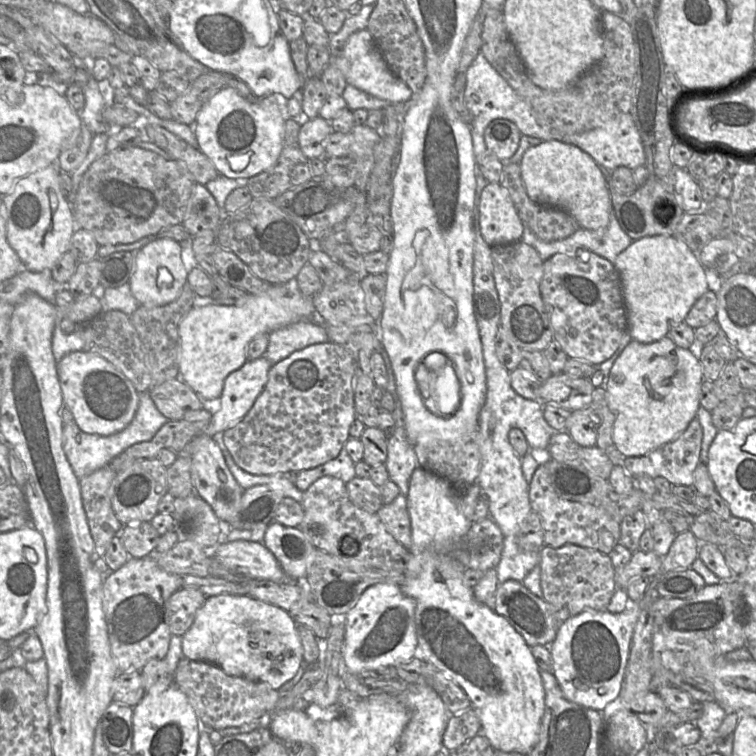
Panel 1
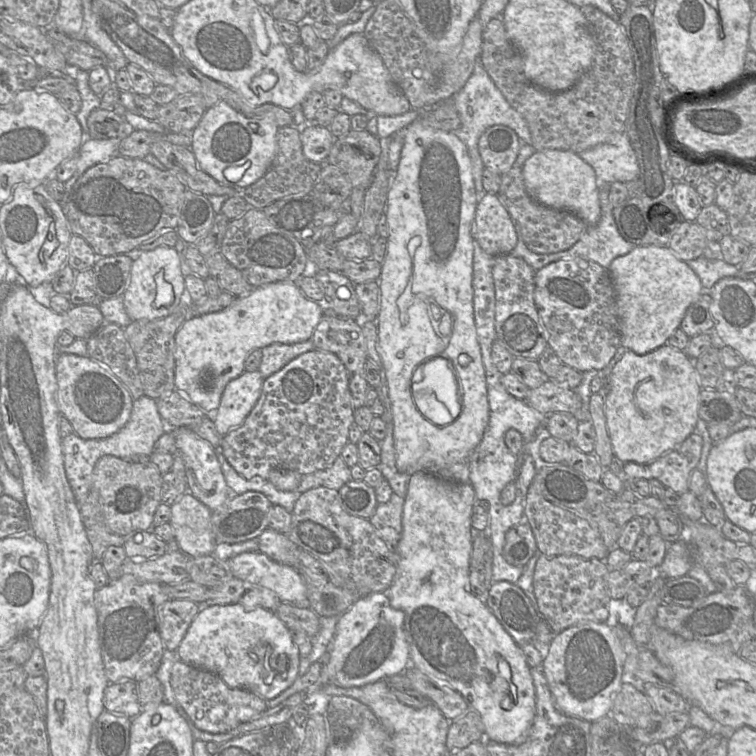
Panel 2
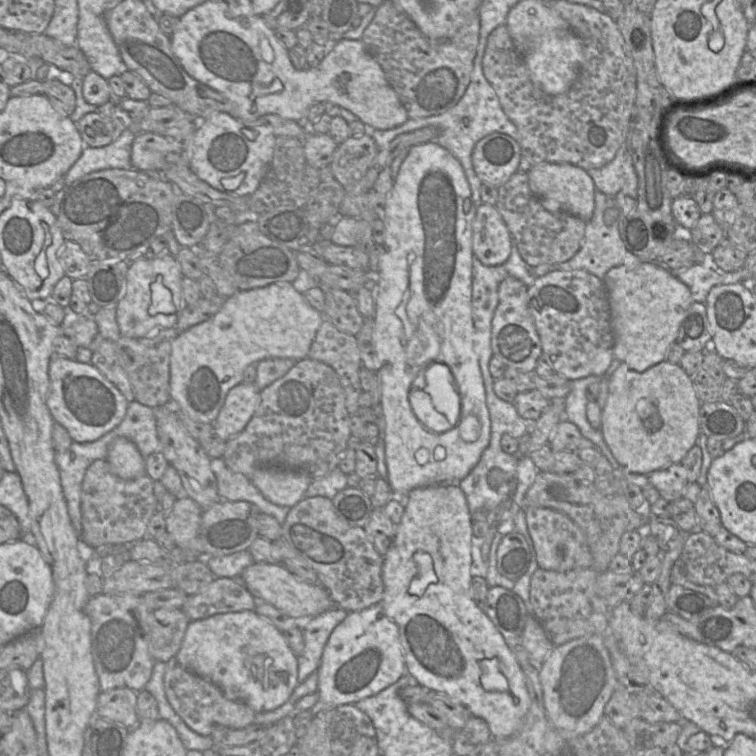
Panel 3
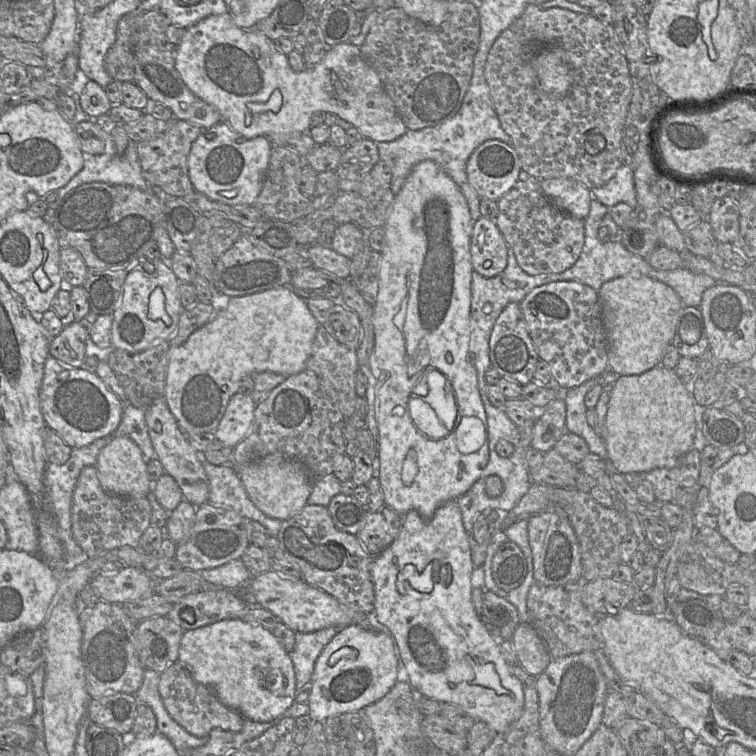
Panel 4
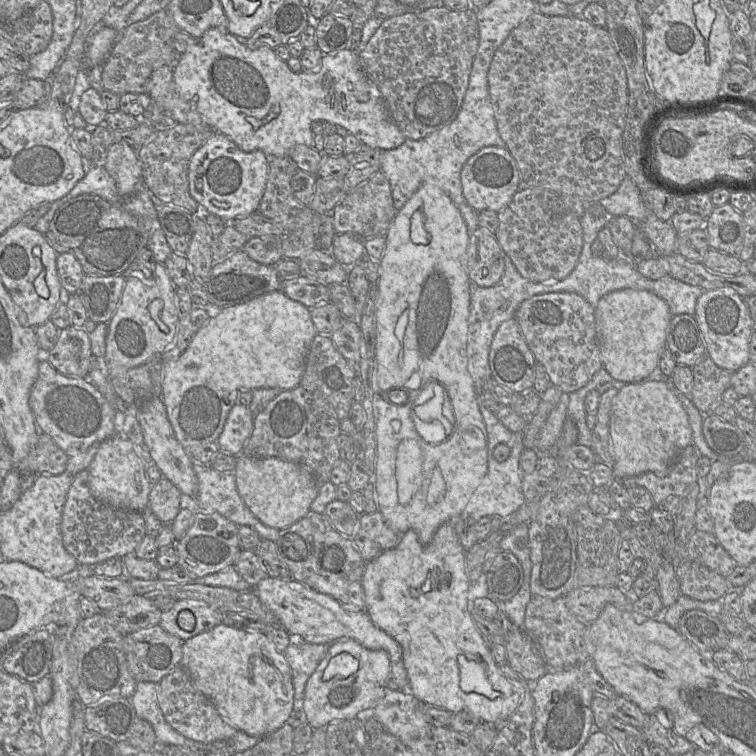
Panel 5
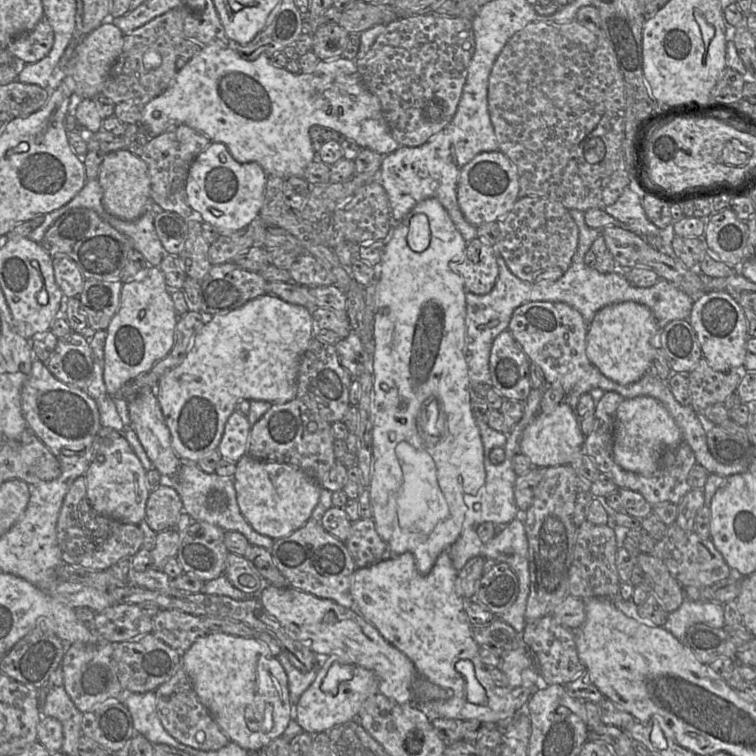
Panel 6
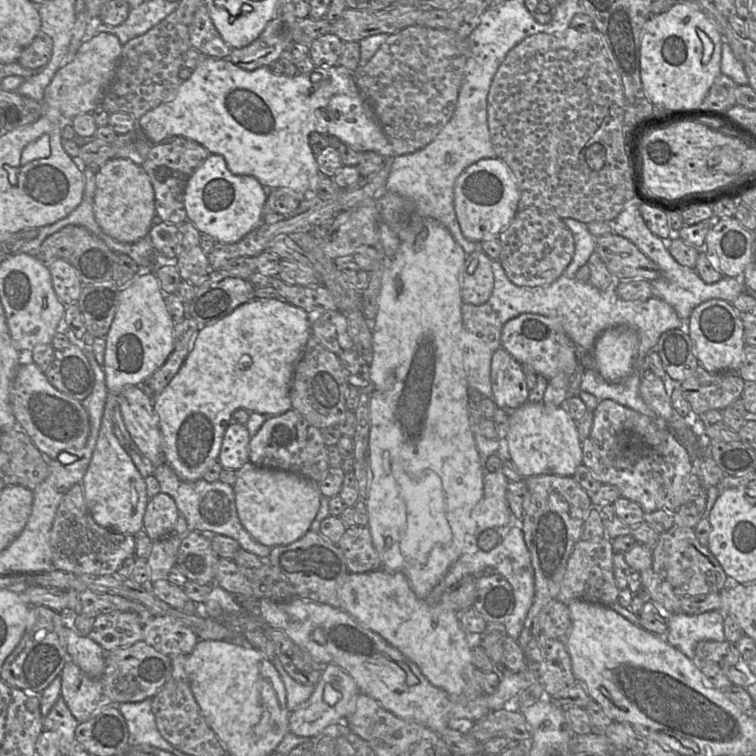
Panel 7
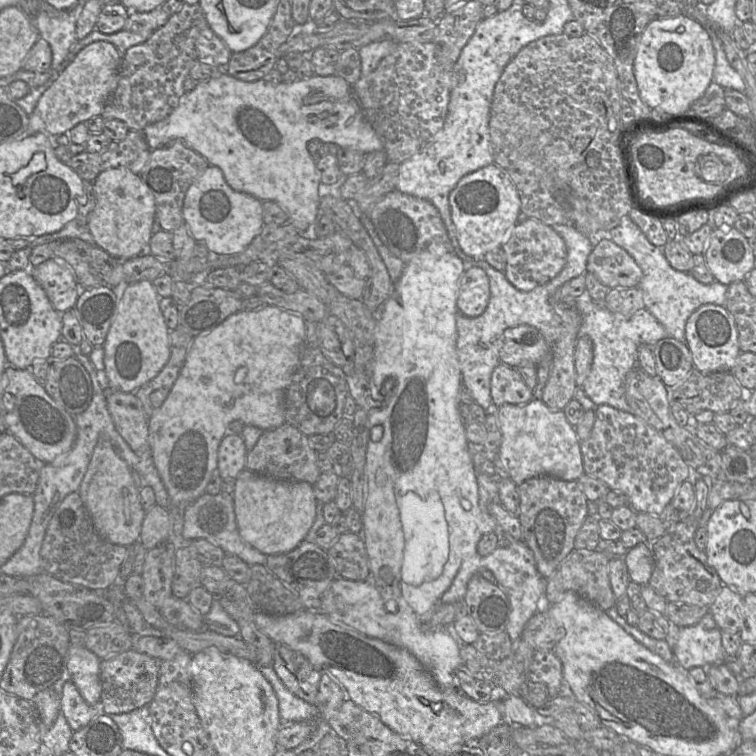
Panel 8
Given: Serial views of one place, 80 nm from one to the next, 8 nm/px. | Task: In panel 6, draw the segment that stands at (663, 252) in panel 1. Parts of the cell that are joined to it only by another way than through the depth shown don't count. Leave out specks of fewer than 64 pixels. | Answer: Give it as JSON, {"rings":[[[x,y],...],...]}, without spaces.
{"rings":[[[626,301],[601,308],[588,326],[586,355],[605,377],[627,385],[639,380],[651,366],[656,349],[661,348],[660,328],[645,305]]]}

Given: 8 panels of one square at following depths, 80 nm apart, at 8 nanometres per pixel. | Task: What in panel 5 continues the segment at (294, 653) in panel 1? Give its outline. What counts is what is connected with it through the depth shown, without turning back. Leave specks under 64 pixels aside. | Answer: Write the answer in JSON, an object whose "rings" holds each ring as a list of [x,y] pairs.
{"rings":[[[220,623],[214,628],[199,633],[182,643],[182,658],[180,666],[186,670],[195,687],[212,701],[221,717],[238,731],[243,731],[248,735],[262,738],[274,732],[287,723],[287,720],[293,711],[294,687],[292,683],[290,667],[284,655],[276,650],[273,642],[268,639],[262,632],[247,632]]]}

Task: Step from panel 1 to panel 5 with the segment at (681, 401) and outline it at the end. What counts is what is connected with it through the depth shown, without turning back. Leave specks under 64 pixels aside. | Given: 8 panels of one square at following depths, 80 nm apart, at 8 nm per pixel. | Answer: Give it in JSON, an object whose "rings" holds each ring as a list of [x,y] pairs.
{"rings":[[[667,380],[627,383],[617,391],[609,418],[609,446],[615,478],[665,471],[677,454],[690,444],[692,430],[687,412]]]}

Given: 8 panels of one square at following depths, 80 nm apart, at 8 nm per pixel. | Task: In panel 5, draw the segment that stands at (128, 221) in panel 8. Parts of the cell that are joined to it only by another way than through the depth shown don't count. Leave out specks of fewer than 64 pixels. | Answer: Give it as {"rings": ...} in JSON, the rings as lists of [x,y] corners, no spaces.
{"rings":[[[124,141],[111,145],[103,166],[115,180],[118,194],[124,199],[142,187],[142,166],[136,151]]]}

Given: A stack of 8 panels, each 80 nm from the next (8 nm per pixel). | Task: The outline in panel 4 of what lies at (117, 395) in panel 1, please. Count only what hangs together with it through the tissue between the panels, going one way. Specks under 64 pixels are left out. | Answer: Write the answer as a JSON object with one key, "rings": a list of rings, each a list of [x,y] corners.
{"rings":[[[48,356],[39,393],[41,411],[48,428],[56,431],[71,448],[81,448],[111,434],[119,426],[125,404],[110,391],[96,372],[85,367],[73,367]]]}

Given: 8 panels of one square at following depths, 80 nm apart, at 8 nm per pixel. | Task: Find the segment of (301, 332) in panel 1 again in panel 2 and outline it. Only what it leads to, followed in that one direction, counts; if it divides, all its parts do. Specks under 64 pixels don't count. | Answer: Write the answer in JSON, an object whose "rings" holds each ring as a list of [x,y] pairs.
{"rings":[[[312,338],[295,344],[273,343],[262,349],[259,371],[263,379],[281,370],[299,355],[314,349]]]}

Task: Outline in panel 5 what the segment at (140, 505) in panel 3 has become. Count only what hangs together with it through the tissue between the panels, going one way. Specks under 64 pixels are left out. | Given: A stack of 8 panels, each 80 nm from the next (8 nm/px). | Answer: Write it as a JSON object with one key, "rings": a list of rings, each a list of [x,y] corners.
{"rings":[[[87,469],[78,472],[70,486],[62,510],[60,531],[67,552],[79,565],[88,566],[134,553],[146,533],[142,511],[114,508],[92,496]]]}

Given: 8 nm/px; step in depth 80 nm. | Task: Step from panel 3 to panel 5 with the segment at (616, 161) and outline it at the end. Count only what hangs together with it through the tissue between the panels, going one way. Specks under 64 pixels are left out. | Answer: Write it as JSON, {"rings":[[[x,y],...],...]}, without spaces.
{"rings":[[[628,176],[615,193],[600,200],[598,204],[611,216],[626,216],[636,224],[642,223],[647,218],[647,208],[641,192]]]}

